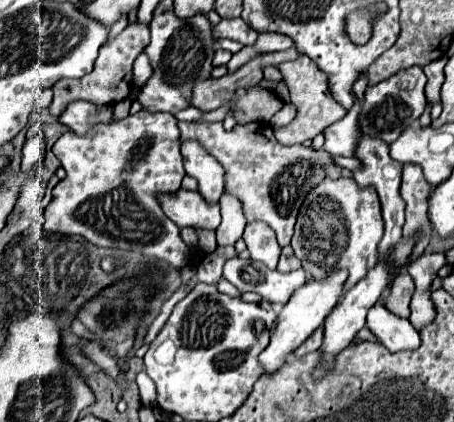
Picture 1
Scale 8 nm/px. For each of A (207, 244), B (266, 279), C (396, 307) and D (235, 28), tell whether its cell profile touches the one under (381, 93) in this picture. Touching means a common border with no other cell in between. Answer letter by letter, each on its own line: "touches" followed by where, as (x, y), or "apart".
A: apart
B: apart
C: apart
D: apart

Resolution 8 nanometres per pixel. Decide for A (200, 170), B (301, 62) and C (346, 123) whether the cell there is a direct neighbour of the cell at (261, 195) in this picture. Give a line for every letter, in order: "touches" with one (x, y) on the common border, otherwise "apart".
A: touches (214, 158)
B: touches (284, 144)
C: touches (329, 152)

